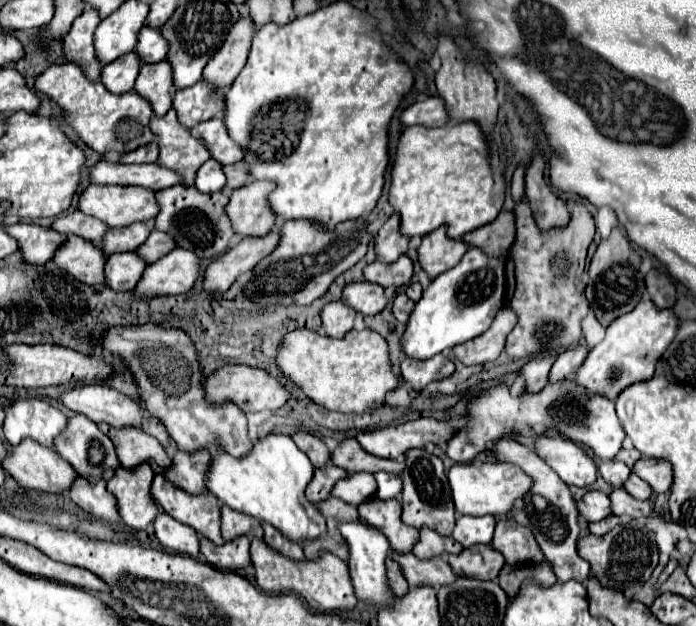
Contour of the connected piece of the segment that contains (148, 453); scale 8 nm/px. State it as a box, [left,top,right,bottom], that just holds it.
[97,422,171,468]

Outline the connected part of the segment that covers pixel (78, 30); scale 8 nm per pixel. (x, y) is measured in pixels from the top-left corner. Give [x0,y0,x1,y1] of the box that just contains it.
[63,8,103,80]

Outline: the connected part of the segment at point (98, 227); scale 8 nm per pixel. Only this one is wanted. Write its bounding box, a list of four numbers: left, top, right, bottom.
[51,212,109,244]

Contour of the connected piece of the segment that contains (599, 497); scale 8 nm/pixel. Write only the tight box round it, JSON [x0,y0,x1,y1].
[577,490,611,522]

